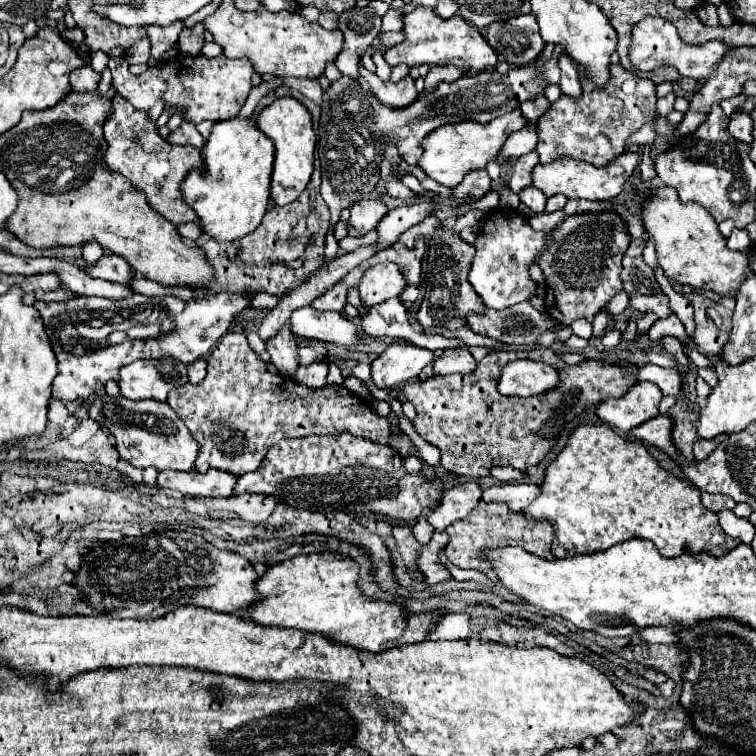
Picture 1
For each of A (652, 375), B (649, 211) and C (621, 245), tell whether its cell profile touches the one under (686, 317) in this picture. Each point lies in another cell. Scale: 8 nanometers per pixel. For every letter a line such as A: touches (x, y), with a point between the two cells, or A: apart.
A: apart
B: touches (671, 281)
C: apart

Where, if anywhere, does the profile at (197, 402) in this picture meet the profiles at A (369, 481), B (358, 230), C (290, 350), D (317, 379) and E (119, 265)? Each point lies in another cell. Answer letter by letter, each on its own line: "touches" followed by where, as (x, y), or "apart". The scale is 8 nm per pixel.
A: touches (311, 435)
B: apart
C: touches (285, 373)
D: touches (305, 385)
E: apart

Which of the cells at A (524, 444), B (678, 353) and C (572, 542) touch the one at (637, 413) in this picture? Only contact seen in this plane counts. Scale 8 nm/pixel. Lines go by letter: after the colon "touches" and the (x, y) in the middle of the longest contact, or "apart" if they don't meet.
A: touches (618, 396)
B: apart
C: touches (614, 428)

